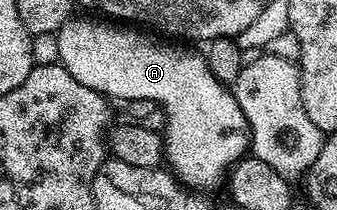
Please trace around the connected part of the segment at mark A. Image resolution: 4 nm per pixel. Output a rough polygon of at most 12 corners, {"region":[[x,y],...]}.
{"region":[[71,18],[60,64],[164,111],[165,160],[209,190],[251,148],[200,51]]}

